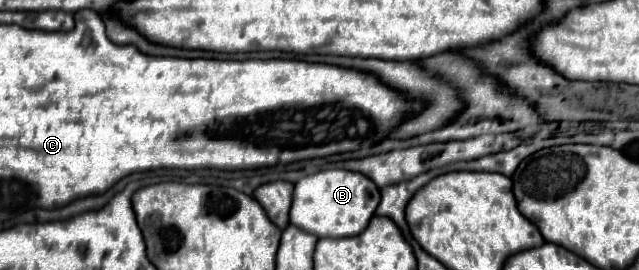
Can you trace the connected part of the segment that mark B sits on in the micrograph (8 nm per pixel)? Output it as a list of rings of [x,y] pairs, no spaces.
[[[323,170],[313,176],[305,176],[295,184],[293,204],[291,204],[291,224],[307,230],[315,236],[355,236],[361,234],[371,216],[379,206],[381,192],[379,188],[363,174],[355,174],[351,170]]]

